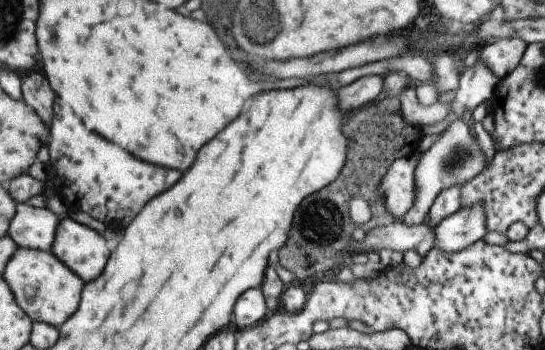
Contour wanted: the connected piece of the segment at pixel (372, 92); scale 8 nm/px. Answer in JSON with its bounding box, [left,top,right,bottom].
[336,77,383,111]

